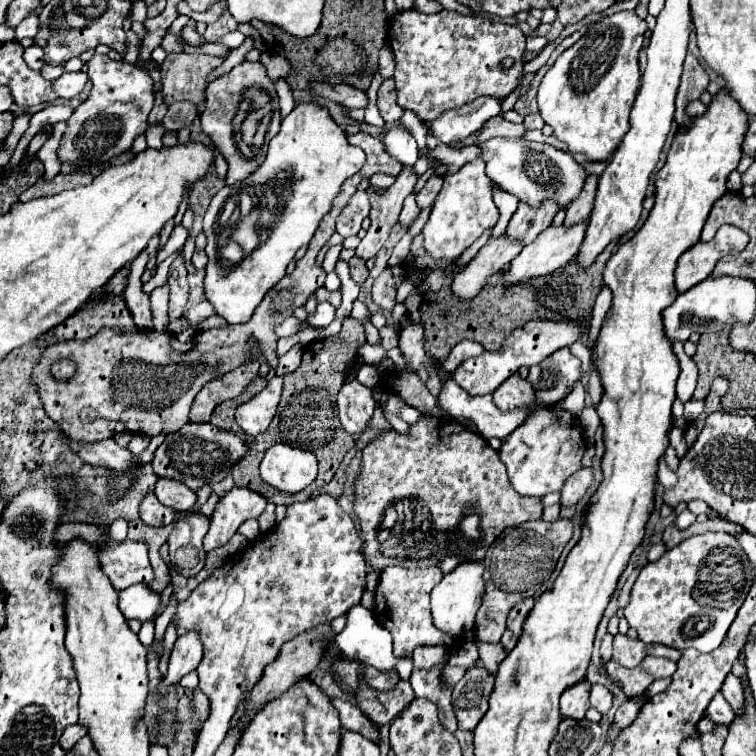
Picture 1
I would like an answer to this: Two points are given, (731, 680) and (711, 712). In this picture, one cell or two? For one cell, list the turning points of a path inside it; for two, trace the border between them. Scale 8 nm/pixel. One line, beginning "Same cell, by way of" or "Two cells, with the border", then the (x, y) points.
Two cells, with the border (720, 691), (724, 695), (724, 698), (728, 701), (728, 704), (730, 704), (730, 706), (735, 710), (735, 713)

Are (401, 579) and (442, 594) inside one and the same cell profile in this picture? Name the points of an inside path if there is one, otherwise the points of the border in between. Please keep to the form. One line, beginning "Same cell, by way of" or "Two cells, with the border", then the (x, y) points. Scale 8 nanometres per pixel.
Two cells, with the border (445, 575), (432, 590), (430, 599), (431, 615), (436, 628), (443, 630), (443, 633), (447, 633), (449, 637), (464, 636)

